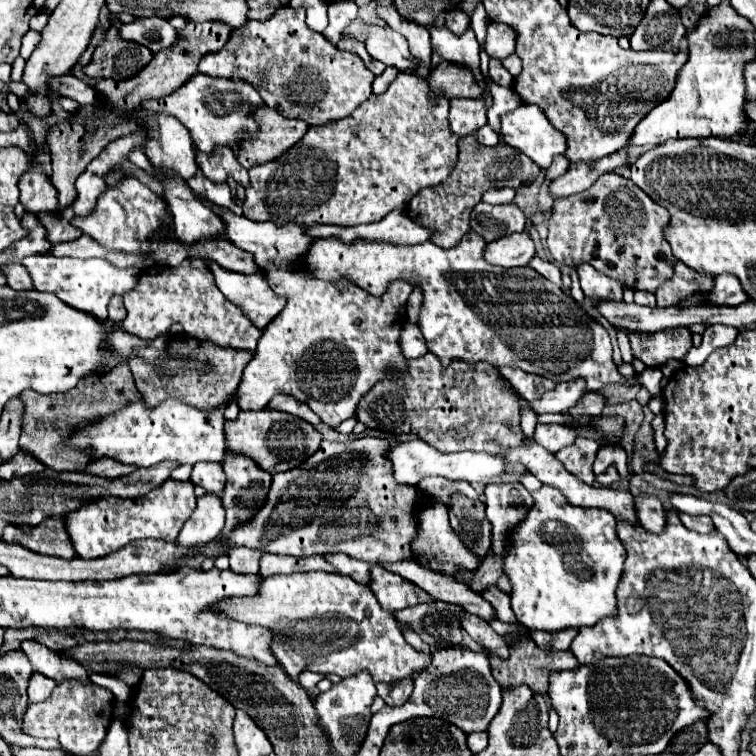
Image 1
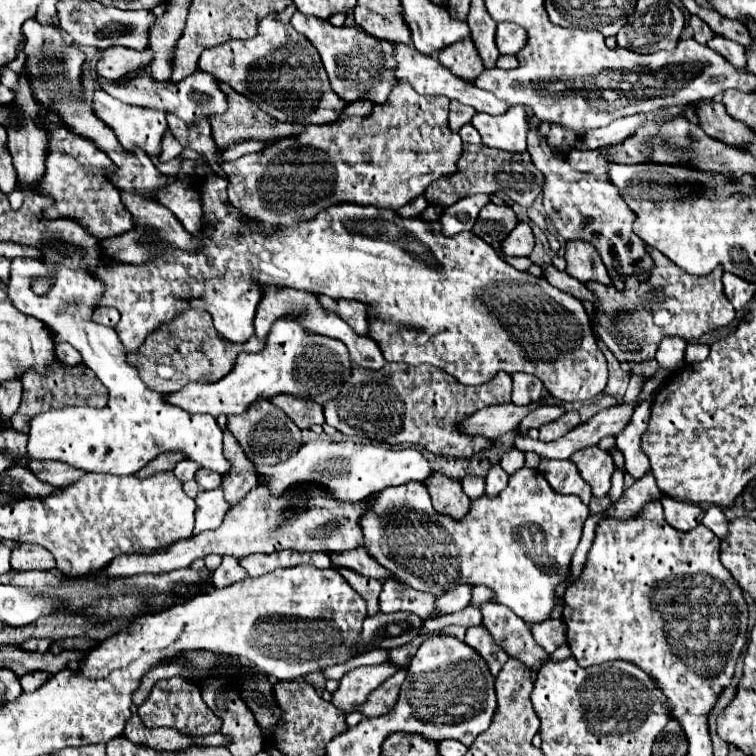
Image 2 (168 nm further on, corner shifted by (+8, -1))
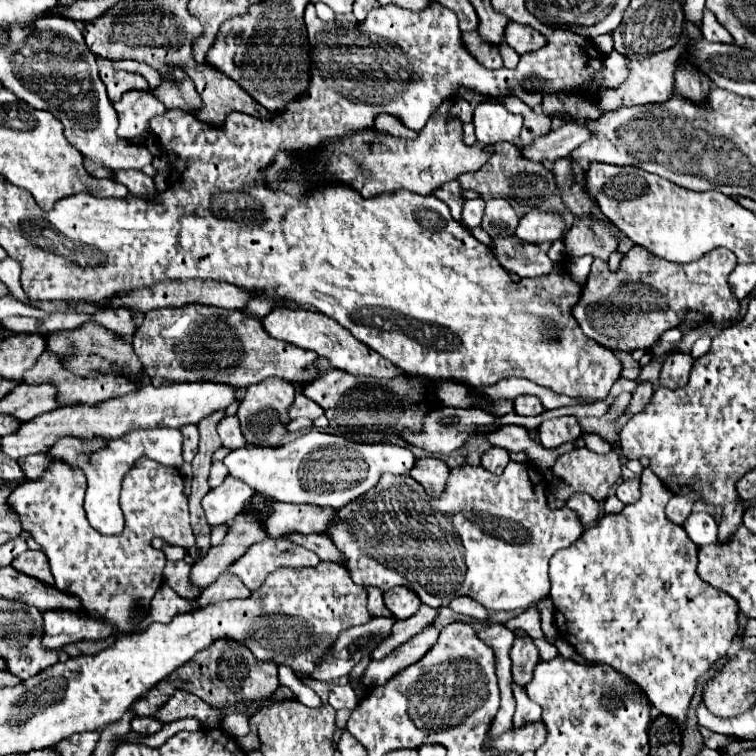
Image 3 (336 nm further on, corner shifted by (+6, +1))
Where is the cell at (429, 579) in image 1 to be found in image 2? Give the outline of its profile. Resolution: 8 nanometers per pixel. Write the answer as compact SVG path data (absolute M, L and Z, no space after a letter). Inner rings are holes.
M347 551L347 555L329 555L333 565L337 567L351 567L353 571L359 571L365 577L373 577L379 581L387 581L393 579L395 575L391 571L387 571L383 565L379 565L375 561L375 557L371 557L367 551Z

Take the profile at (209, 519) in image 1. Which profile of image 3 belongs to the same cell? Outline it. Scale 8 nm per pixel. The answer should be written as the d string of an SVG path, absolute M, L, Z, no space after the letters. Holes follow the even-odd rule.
M227 475L223 485L211 489L203 499L203 509L211 527L231 523L239 515L245 503L255 495L255 489L245 485L241 479Z

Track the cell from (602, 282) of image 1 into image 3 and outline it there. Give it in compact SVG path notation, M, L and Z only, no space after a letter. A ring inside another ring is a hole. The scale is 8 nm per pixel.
M577 217L563 243L567 247L567 255L571 257L593 255L607 261L609 255L617 249L619 239L621 235L611 223L597 217Z

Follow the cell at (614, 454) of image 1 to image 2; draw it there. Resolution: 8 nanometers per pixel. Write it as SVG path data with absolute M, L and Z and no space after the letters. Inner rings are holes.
M615 467L613 475L611 475L611 491L609 491L609 497L611 501L617 501L623 493L623 471L619 467Z

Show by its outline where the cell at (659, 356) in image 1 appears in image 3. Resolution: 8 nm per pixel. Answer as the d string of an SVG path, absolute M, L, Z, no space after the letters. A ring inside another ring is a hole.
M717 247L705 253L701 259L691 263L671 263L653 253L641 255L627 255L627 261L635 261L633 265L641 265L641 271L633 277L625 269L611 271L607 261L595 259L591 265L589 279L583 287L581 299L573 307L573 317L597 343L603 347L631 353L635 349L651 349L651 345L661 337L663 331L681 327L683 317L689 309L697 309L709 315L709 323L729 323L735 321L739 315L739 301L735 299L729 287L729 275L737 265L737 257L725 249ZM651 263L653 279L645 281L643 265ZM657 269L657 273L655 273ZM657 275L657 277L655 277Z

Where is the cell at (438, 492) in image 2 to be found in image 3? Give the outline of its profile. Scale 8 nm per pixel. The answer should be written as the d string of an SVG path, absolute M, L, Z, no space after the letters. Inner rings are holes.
M425 457L425 459L415 461L409 475L415 481L419 481L431 497L439 497L445 489L445 481L449 477L449 467L441 459Z

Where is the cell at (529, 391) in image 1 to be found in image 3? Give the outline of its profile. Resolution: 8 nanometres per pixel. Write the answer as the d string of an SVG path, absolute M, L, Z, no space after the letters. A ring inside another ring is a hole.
M521 395L515 399L515 413L519 413L519 415L541 415L543 411L545 411L545 407L541 405L541 401L537 397Z

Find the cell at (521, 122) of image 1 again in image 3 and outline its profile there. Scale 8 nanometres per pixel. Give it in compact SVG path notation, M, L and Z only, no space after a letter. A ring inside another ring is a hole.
M485 101L473 111L473 125L479 145L495 145L499 141L513 141L521 133L523 117L509 113L499 101Z

